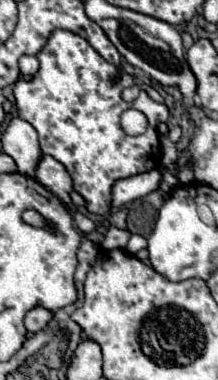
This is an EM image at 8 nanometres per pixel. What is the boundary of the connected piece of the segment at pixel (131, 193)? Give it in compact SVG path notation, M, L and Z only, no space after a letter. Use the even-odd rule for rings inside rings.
M157 166L145 174L137 174L133 178L121 178L113 184L111 190L111 206L119 208L127 202L133 202L137 198L143 198L145 194L157 190L159 182L161 182L161 170L165 170L165 166Z

